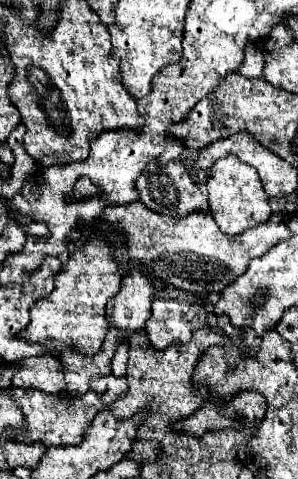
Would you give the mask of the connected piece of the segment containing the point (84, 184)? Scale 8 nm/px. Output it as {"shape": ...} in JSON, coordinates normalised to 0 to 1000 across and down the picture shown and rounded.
{"shape":[[[275,367],[262,380],[255,380],[255,388],[248,388],[248,401],[242,401],[242,409],[228,409],[221,413],[221,422],[242,422],[242,418],[262,418],[262,413],[302,413],[302,409],[322,409],[336,397],[289,372],[289,367]]]}

